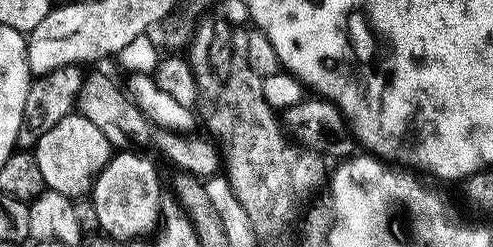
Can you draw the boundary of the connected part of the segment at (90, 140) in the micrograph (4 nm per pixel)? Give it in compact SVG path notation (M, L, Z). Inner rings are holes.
M72 113L57 121L49 133L39 138L33 148L41 175L45 177L48 191L56 191L66 195L68 199L78 200L78 195L86 196L95 185L95 179L105 169L113 154L112 140L107 138L93 121L89 121L78 113Z

